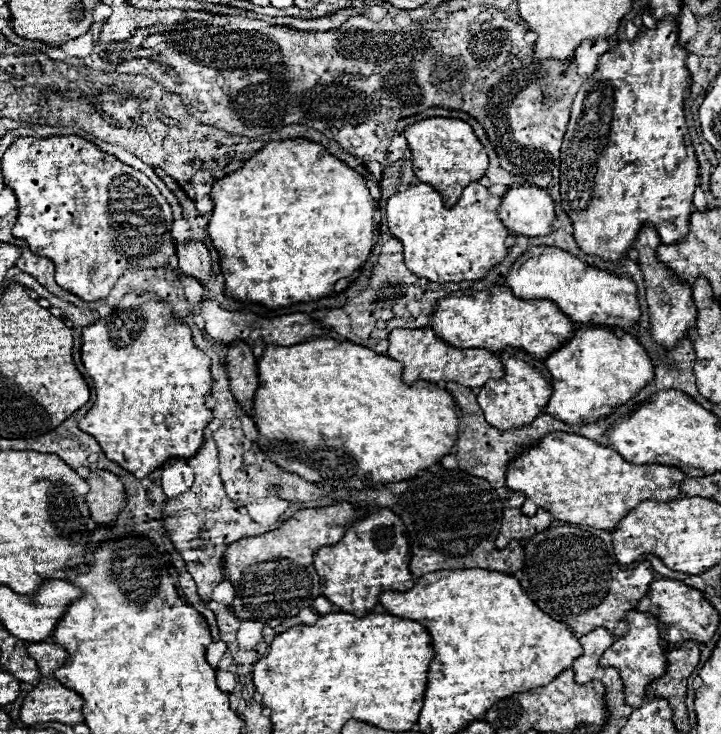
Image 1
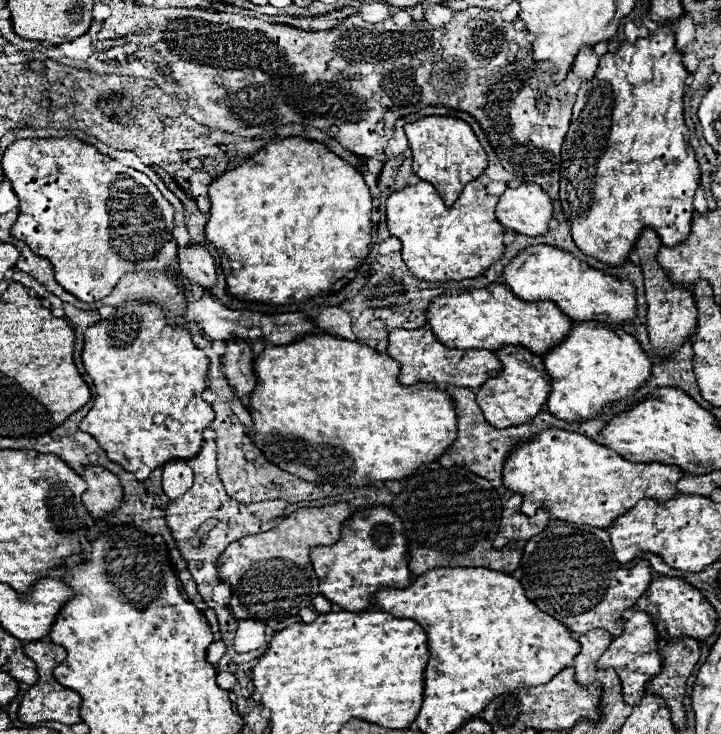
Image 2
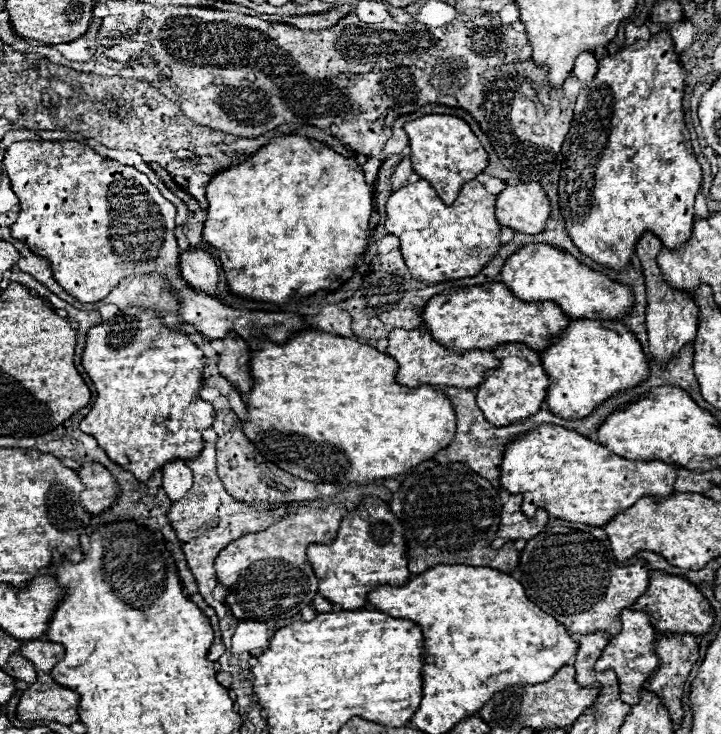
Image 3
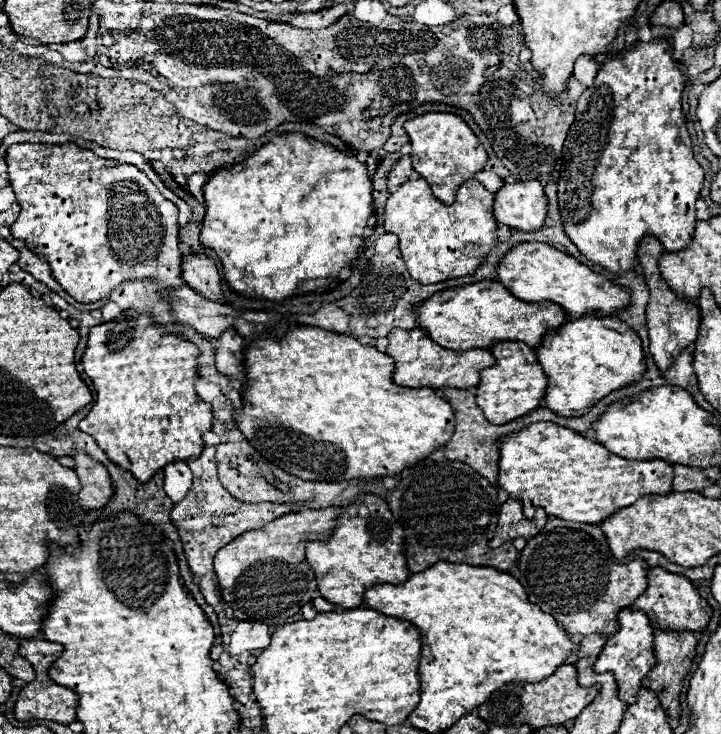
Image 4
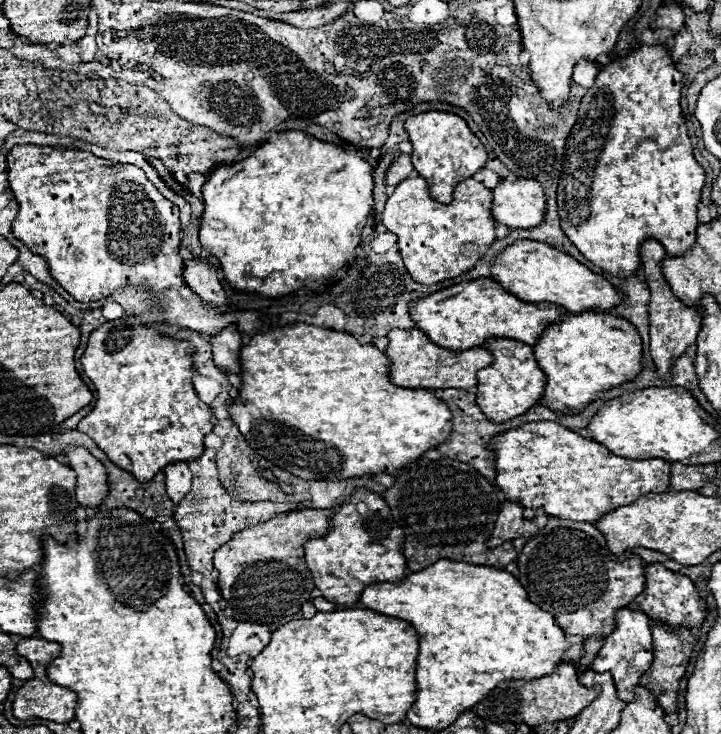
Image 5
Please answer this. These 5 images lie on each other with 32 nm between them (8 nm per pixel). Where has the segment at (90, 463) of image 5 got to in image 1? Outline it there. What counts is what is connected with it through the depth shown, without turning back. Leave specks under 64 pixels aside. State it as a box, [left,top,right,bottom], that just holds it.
[84,468,126,524]

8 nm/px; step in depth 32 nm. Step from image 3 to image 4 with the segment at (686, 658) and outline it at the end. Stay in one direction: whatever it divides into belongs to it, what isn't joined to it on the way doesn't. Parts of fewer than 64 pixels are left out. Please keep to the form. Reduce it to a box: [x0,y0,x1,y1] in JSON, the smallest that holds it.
[642,628,696,716]

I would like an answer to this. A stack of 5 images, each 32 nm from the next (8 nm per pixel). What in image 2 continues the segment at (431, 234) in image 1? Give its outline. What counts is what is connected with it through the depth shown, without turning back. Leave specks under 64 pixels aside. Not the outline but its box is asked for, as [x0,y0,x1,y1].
[386,180,504,282]

